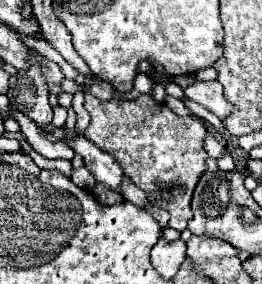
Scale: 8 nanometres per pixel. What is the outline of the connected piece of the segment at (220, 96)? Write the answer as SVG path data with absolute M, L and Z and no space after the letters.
M218 80L194 82L194 84L186 86L184 94L186 94L186 98L198 102L200 106L204 106L212 114L216 114L220 120L228 118L228 114L232 114L232 110L234 110L234 106L224 98L224 86Z

